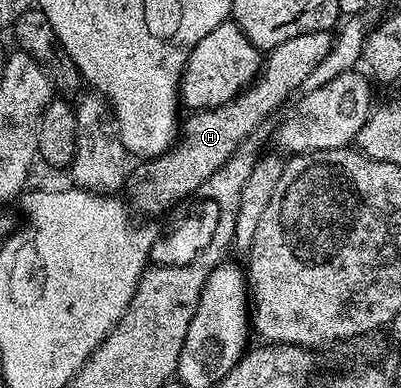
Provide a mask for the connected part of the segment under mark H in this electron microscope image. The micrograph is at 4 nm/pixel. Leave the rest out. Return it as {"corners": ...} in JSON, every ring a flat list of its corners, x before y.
{"corners":[[328,29,320,31,308,31,304,35,296,35,296,39,288,39,280,43,280,47,269,50,265,54,264,62,253,83,241,93,238,93,228,103,224,103,215,109,199,109,189,114,190,118,183,120,180,125,180,136,175,141,174,146,168,151,161,153,159,157,148,157,137,162,138,166,131,168,126,175,124,186,124,197,129,208,135,214,146,219,158,219,161,213,172,208,177,201,182,201,185,197,193,198,197,189,206,179,216,174,237,148,240,147,244,139,252,134,256,127,260,126,264,120,275,116,282,104,286,105,290,96,301,89,304,78,312,72,312,67,317,67,323,61,324,55,328,55,330,49,334,48,335,34]]}

